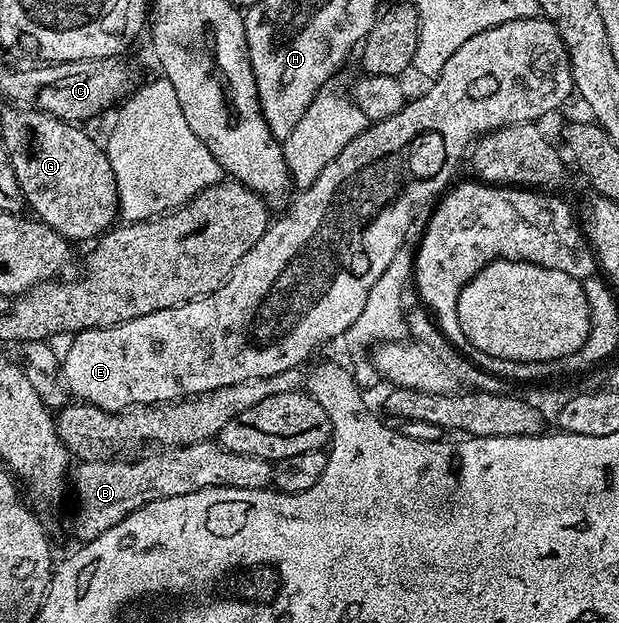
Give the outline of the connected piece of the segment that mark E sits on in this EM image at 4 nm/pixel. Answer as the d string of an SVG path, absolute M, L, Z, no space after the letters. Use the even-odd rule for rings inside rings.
M542 16L527 18L526 20L510 20L506 24L498 24L494 28L490 28L486 32L478 32L478 36L470 36L470 40L466 40L466 44L462 44L462 48L458 48L458 52L454 52L454 56L450 56L450 60L446 60L442 72L437 78L431 79L429 86L432 87L421 98L416 98L413 102L411 99L396 115L369 124L357 138L350 140L350 144L346 144L346 148L342 148L342 152L338 152L338 156L334 156L334 160L330 160L330 164L326 164L326 168L322 168L318 180L314 180L314 184L310 184L310 188L300 190L297 193L296 202L290 203L288 211L277 222L275 219L269 225L268 231L262 236L262 240L258 240L258 244L254 244L254 248L250 248L250 252L246 252L246 256L242 256L242 260L238 260L232 275L214 292L210 292L204 298L190 300L181 306L162 308L158 312L138 316L134 320L126 320L113 326L96 326L93 330L79 331L69 341L73 342L69 344L68 351L62 354L62 382L67 387L69 395L81 403L97 406L103 410L127 410L130 406L159 406L165 402L178 402L185 398L195 398L197 394L226 388L230 384L238 384L242 380L274 376L274 372L286 372L286 368L303 367L305 365L303 362L319 346L324 346L327 342L334 341L335 338L343 339L347 335L350 324L354 324L354 320L358 320L362 307L366 304L366 296L370 296L370 288L374 288L376 275L380 274L380 270L382 270L382 262L380 262L382 212L390 212L390 196L398 196L398 198L392 200L392 212L394 214L392 214L392 222L388 218L386 228L405 228L408 225L408 220L412 217L413 210L416 210L416 207L420 208L420 204L424 202L425 198L428 198L428 195L440 196L449 189L456 165L463 158L465 161L470 147L477 139L485 134L491 134L493 130L501 130L503 126L513 126L519 122L539 123L542 116L560 107L568 96L572 96L574 92L572 69L569 66L569 56L565 52L565 46L562 44L561 37L558 36L557 29L554 28L552 22ZM366 146L386 146L386 164L382 164L382 168L380 168L384 172L382 180L378 180L378 176L374 176L374 174L378 174L378 160L374 160L374 154ZM342 168L346 172L358 172L358 168L360 168L364 174L366 172L368 172L368 176L372 174L372 180L376 180L378 184L368 184L372 180L348 180L348 190L342 190L344 186L342 184L338 186L338 180L336 180L338 172L342 172ZM362 190L364 190L364 196L368 194L368 202L358 200L358 198L362 198ZM334 204L342 204L340 208L346 208L348 204L366 204L368 206L366 216L364 216L366 230L362 232L362 228L358 228L358 240L352 242L346 236L342 238L342 236L336 236L336 234L330 232L332 220L334 220Z

